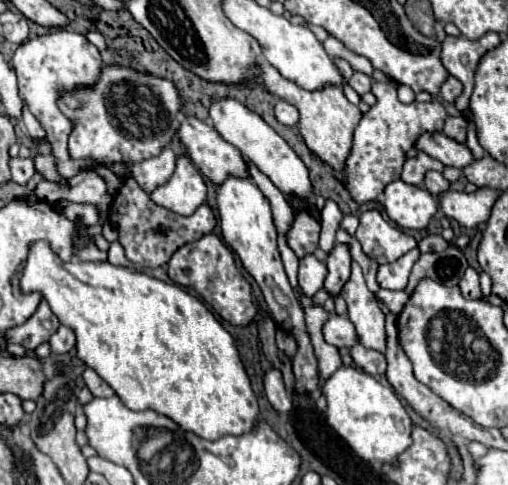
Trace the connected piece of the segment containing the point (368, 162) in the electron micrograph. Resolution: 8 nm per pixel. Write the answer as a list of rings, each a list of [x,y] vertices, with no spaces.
[[[372,82],[372,94],[376,96],[376,104],[362,116],[354,132],[354,146],[346,162],[346,170],[340,174],[356,202],[376,200],[386,184],[394,182],[394,178],[400,178],[406,152],[414,146],[416,138],[424,132],[442,130],[448,117],[438,100],[402,104],[396,96],[396,88],[384,82]]]

